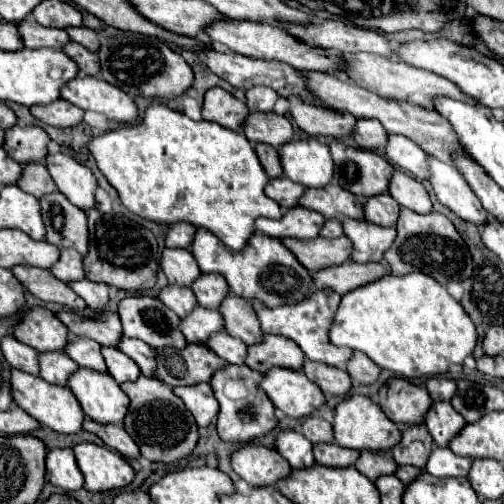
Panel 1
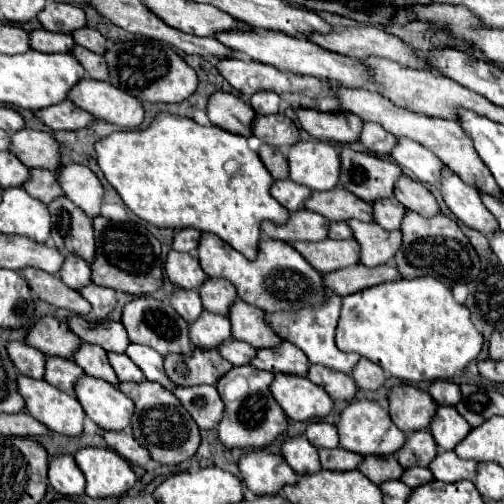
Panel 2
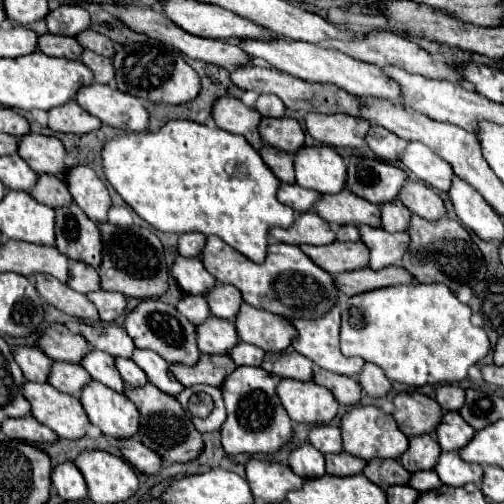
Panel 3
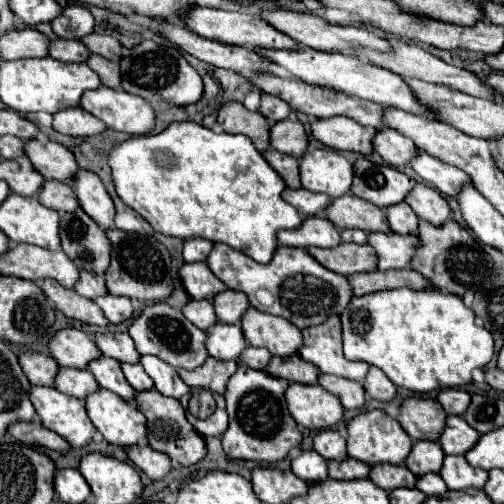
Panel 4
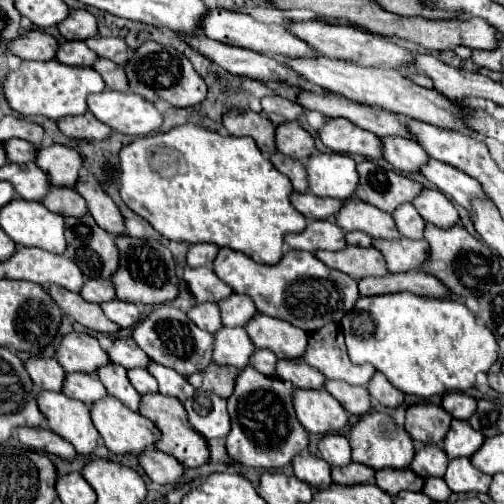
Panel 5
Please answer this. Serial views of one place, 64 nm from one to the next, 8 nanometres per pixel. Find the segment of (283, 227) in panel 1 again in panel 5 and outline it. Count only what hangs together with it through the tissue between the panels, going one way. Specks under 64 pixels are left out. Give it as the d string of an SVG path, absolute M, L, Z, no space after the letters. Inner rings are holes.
M312 220L300 234L288 234L286 246L296 250L342 250L346 246L344 232L330 220Z

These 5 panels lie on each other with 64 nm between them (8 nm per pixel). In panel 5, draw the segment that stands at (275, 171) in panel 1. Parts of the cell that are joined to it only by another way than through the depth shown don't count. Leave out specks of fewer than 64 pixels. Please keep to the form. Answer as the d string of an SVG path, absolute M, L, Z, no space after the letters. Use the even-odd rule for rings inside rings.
M274 152L270 156L270 162L274 164L274 168L278 172L282 172L284 176L290 178L292 182L292 188L296 192L306 192L308 190L308 182L306 182L306 172L304 172L304 166L298 162L298 160L292 160L280 152Z

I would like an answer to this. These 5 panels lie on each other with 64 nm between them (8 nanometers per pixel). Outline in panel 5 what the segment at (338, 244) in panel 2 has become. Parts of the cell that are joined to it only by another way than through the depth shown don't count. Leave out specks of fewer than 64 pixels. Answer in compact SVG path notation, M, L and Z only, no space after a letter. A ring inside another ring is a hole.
M346 246L340 252L314 252L318 260L328 264L328 268L340 270L354 280L362 276L386 276L388 270L384 266L384 258L376 248L360 248L360 246Z

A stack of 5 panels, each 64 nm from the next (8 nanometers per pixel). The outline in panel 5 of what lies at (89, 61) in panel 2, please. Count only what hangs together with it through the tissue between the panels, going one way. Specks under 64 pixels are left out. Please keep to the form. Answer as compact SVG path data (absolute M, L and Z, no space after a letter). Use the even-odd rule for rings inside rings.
M96 58L96 64L92 64L92 68L102 76L106 88L118 90L118 92L128 92L128 78L126 78L122 66L118 66L106 58Z

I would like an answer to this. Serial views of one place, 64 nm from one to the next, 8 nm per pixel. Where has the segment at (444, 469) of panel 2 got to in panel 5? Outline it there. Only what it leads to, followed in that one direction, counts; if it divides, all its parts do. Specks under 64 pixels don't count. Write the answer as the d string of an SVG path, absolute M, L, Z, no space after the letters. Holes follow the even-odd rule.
M452 458L444 480L452 492L488 492L492 478L474 468L468 458Z

